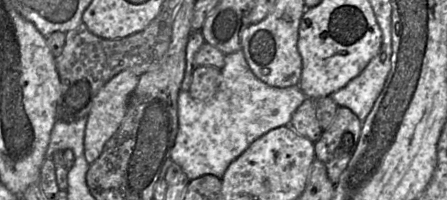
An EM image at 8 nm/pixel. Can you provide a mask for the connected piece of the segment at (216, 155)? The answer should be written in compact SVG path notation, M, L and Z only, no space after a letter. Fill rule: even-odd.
M242 51L225 55L221 74L223 78L219 91L209 100L198 101L192 98L188 90L181 90L179 93L179 130L171 159L179 164L191 181L205 175L222 178L231 162L255 140L275 128L289 125L294 112L307 98L298 86L278 88L259 80L249 68Z

